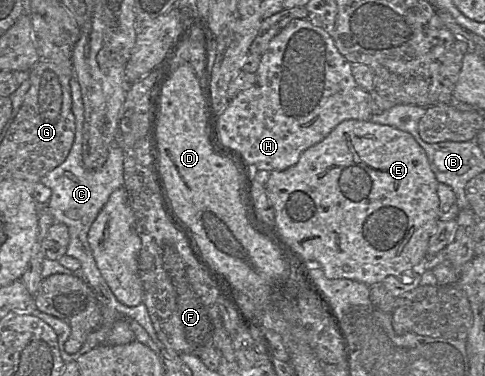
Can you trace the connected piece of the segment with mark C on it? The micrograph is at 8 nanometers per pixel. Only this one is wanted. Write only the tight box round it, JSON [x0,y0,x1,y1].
[40,71,163,347]

